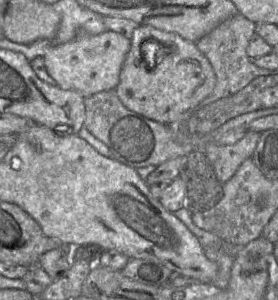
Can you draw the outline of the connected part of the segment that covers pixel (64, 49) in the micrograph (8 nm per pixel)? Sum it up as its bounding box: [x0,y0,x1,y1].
[43,30,130,97]

